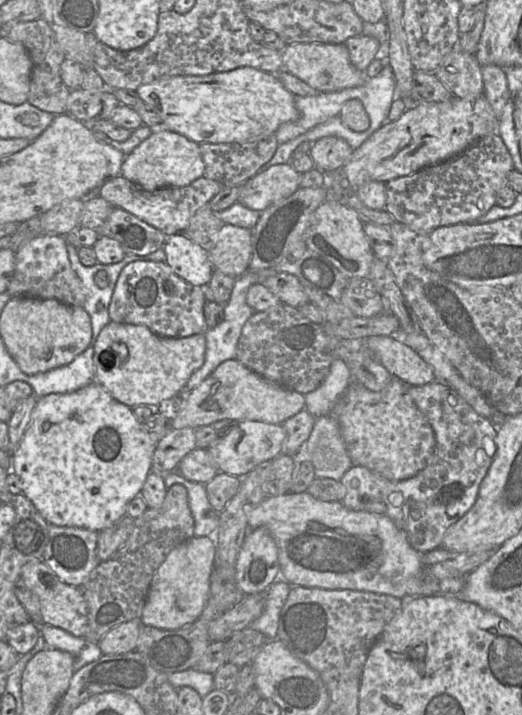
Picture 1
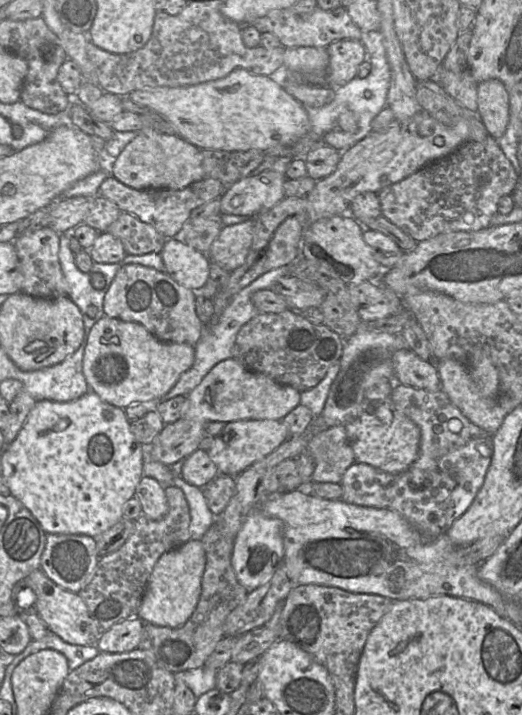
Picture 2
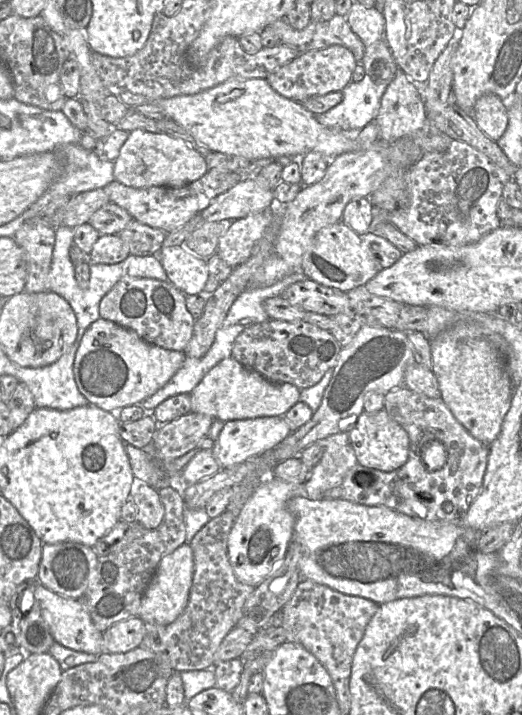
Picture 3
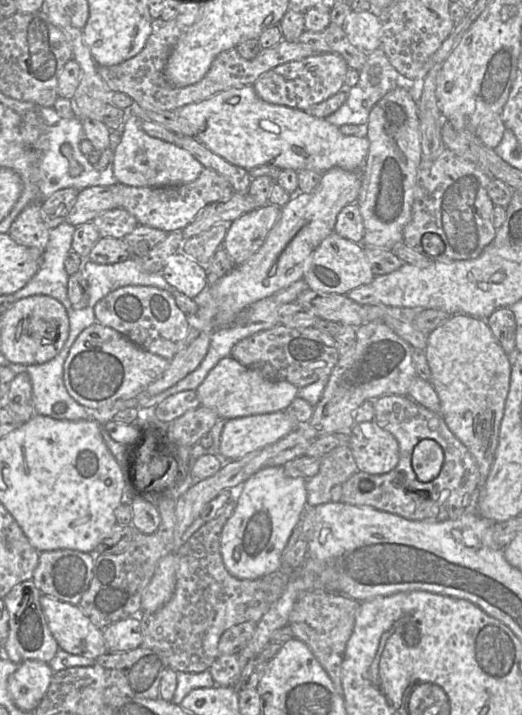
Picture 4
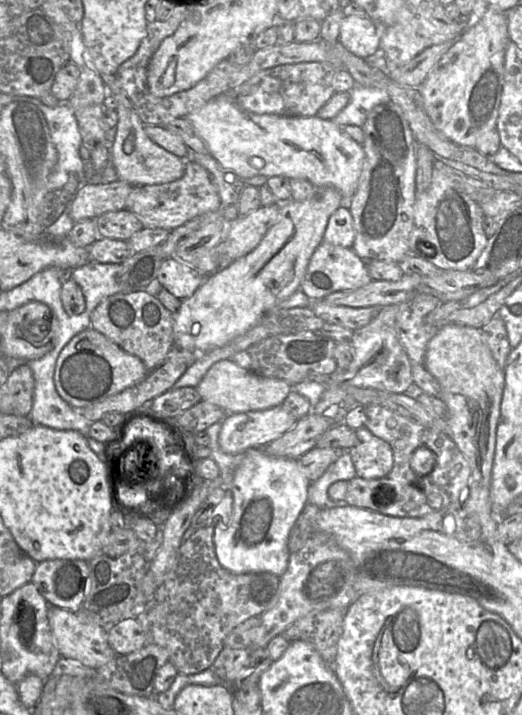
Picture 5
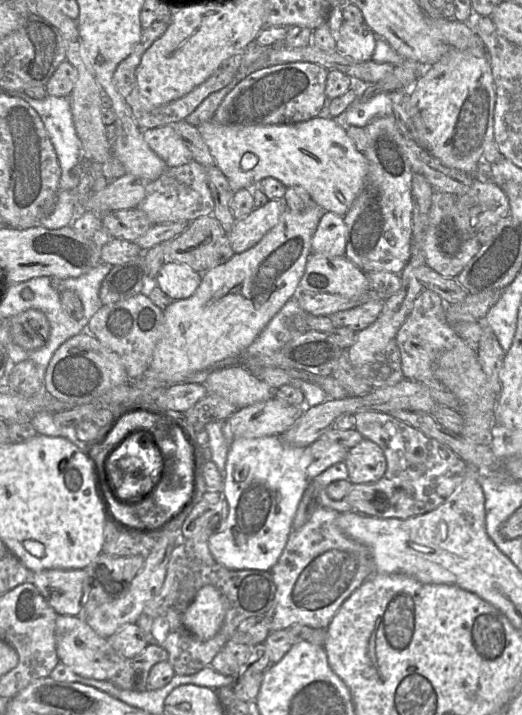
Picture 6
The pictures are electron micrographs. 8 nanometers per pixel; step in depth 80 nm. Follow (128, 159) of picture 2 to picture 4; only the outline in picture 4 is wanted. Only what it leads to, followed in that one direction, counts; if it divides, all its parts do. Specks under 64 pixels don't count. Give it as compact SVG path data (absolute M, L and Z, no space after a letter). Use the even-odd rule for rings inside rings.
M132 105L119 130L121 140L114 151L113 172L119 184L131 187L178 186L195 181L204 166L187 150L149 136L141 127L139 108Z

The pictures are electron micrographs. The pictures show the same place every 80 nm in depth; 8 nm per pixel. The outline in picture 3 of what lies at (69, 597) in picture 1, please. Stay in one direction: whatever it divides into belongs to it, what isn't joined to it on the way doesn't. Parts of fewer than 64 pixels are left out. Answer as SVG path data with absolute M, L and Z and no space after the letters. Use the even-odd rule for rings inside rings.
M39 581L35 588L35 598L40 604L42 616L55 642L78 652L95 655L103 652L103 633L95 627L90 615L77 599L61 596Z

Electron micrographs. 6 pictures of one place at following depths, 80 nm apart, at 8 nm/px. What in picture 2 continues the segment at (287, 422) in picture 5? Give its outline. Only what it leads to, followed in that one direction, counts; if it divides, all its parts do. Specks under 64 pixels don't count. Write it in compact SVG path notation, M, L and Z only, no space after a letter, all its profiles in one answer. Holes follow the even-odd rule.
M238 420L226 423L206 452L216 465L218 475L237 477L273 452L288 438L288 429L281 420Z

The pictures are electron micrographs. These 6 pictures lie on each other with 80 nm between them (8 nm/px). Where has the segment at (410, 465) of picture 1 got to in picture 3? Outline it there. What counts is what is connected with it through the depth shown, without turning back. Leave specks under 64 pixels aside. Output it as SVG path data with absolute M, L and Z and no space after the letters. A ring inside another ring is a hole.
M385 409L371 413L363 411L346 433L348 433L357 461L362 466L391 472L404 465L408 459L409 436Z

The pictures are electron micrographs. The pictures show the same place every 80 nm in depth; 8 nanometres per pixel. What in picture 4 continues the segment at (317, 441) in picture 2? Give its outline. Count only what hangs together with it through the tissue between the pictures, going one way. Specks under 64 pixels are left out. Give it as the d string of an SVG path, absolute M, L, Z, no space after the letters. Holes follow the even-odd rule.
M343 443L325 454L318 473L306 480L307 507L315 507L331 501L330 490L343 484L358 471L352 451Z

